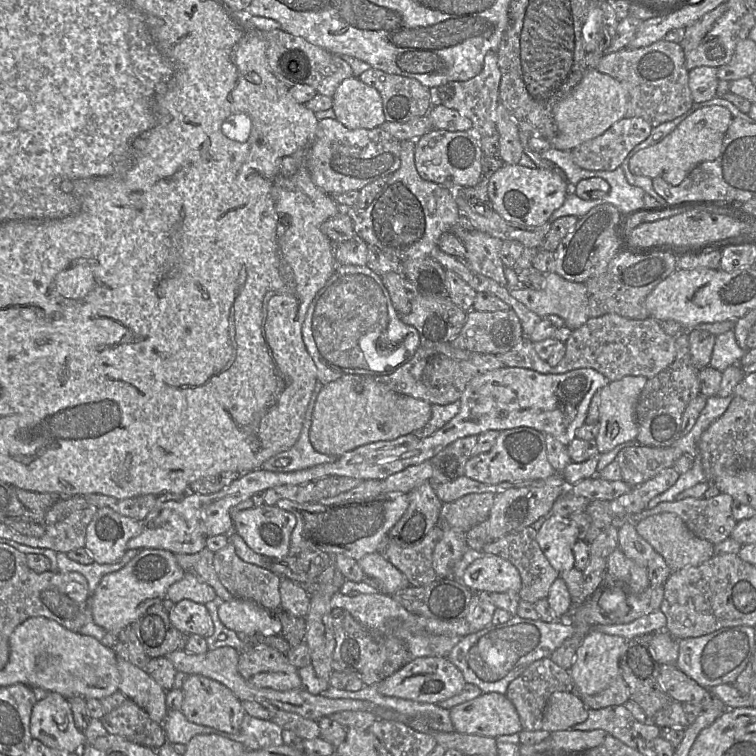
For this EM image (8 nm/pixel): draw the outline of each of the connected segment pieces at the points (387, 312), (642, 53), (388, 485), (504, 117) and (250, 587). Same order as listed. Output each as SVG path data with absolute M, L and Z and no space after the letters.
M336 264L334 272L320 289L307 310L302 325L307 351L317 368L317 380L323 385L344 375L386 374L408 362L419 347L419 334L404 324L394 309L382 277L365 266Z
M664 39L637 49L623 48L605 54L596 69L618 80L629 92L626 118L642 118L653 128L674 120L693 105L688 85L689 71L685 67L684 50L679 43Z
M430 460L409 466L383 480L383 492L409 493L418 485L432 481L433 467Z
M500 102L496 109L496 126L499 139L499 157L505 164L518 164L523 154L519 127Z
M230 541L214 553L213 565L220 582L234 598L252 601L267 610L280 607L281 577L243 561Z

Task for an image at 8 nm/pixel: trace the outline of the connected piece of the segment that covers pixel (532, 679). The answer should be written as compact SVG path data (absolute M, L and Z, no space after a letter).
M549 657L530 664L508 686L506 697L514 705L523 730L539 731L542 728L543 713L547 701L554 692L573 692L574 685L568 670L558 666Z

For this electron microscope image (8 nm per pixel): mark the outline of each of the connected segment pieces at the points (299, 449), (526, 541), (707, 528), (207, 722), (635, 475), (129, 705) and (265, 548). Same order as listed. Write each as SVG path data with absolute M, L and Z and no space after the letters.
M305 419L297 442L288 450L266 460L261 468L272 472L293 472L319 464L330 463L337 457L316 451L309 439L311 419Z
M529 526L488 542L482 550L484 554L495 554L510 561L517 568L522 580L522 586L518 594L521 600L532 604L540 599L547 598L553 582L560 577L560 573L553 568L542 551L537 541L537 534L538 531Z
M720 492L717 496L709 499L685 498L680 501L662 502L654 508L647 508L640 515L635 517L635 519L626 520L632 520L633 522L636 522L637 519L645 519L648 516L656 514L674 513L683 520L691 533L693 533L696 537L707 540L713 545L716 545L730 537L737 523L732 516L732 502L733 498L729 494Z
M188 675L181 687L183 703L181 712L192 723L216 730L238 734L246 714L242 701L223 684L200 675Z
M640 445L623 448L615 460L620 466L622 480L633 488L672 467L683 454L676 447L655 448Z
M129 698L104 714L101 721L108 734L121 736L155 751L167 741L162 724L153 721L145 710Z
M263 504L232 516L234 531L256 553L268 558L290 554L290 537L296 517L276 505Z

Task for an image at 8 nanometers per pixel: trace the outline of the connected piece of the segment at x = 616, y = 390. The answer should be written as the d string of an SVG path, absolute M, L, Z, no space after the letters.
M625 376L610 381L599 390L599 432L595 440L600 454L609 452L622 443L636 440L638 435L636 404L647 379L644 376Z

